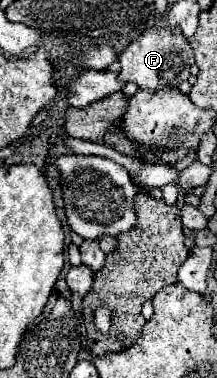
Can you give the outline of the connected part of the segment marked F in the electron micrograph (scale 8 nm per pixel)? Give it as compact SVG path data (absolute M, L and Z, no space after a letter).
M151 28L151 30L145 30L135 42L127 46L127 50L119 56L119 64L121 64L119 80L123 84L135 82L143 90L157 92L159 88L177 88L183 80L187 80L189 68L195 64L195 58L189 42L185 42L179 30Z

